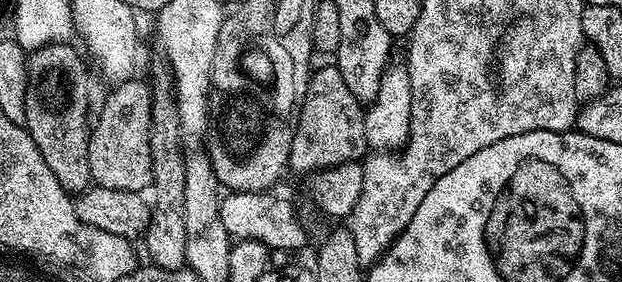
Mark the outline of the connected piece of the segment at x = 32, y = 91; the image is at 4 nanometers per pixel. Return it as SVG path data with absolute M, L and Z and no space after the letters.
M70 42L47 43L27 56L27 84L25 85L25 126L33 137L45 165L53 172L53 177L69 193L82 193L92 186L89 173L89 115L87 119L87 69Z

